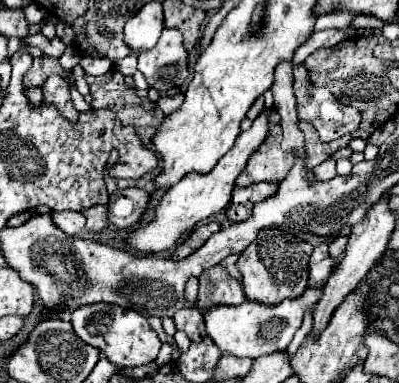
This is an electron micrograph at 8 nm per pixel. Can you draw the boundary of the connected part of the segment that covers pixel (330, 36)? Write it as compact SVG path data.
M349 27L349 29L345 29L345 31L337 31L337 29L315 31L315 33L295 51L293 63L295 63L295 65L297 65L297 63L303 63L305 57L309 57L315 49L319 49L319 47L333 47L333 45L337 45L339 41L343 41L343 39L347 39L347 37L353 37L353 35L355 35L355 29L353 29L353 27Z

